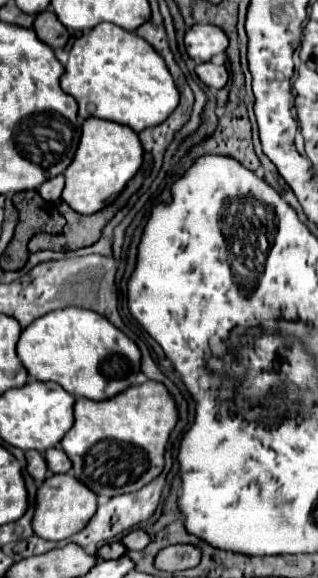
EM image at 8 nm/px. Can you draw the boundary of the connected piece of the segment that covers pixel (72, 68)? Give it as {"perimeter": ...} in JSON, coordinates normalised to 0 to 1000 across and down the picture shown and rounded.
{"perimeter":[[[321,40],[252,61],[201,112],[189,151],[245,178],[245,202],[314,202],[403,216],[428,230],[509,213],[560,182],[560,154],[509,99],[428,57]]]}

